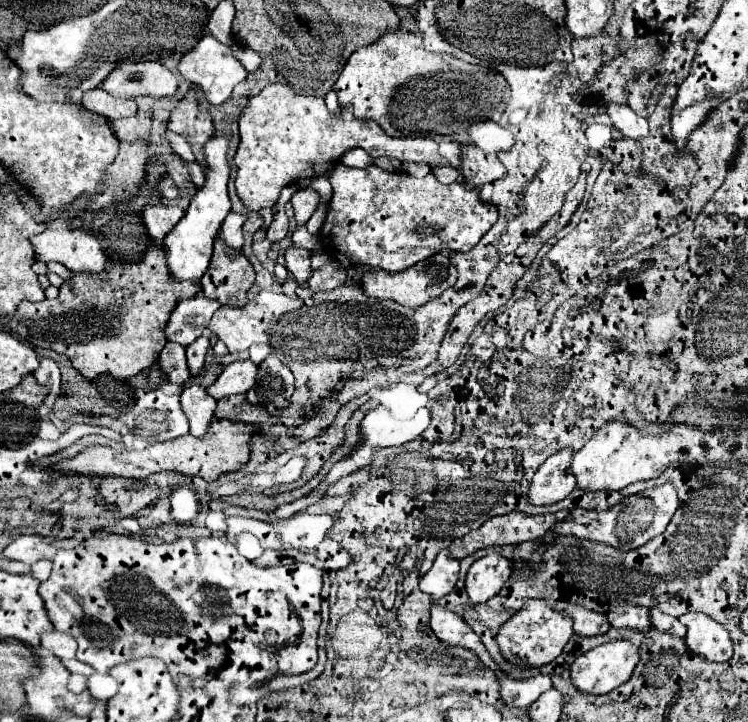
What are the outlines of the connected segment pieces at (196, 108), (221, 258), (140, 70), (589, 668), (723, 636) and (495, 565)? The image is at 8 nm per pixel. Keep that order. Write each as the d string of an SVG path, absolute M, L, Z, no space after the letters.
M192 87L186 93L186 97L182 97L176 103L176 107L170 115L168 129L188 135L196 161L204 167L204 141L208 141L208 137L212 137L214 123L212 123L210 113L200 105L196 95L198 95L198 89Z
M216 239L212 261L208 265L208 271L200 279L204 297L228 307L240 307L248 303L248 289L252 287L256 277L250 261L244 261L234 251L236 249Z
M158 61L124 63L106 77L102 89L118 97L172 97L178 89L178 79L166 65Z
M628 639L608 641L604 645L598 645L586 653L582 653L570 667L570 679L580 691L588 691L588 693L596 693L596 695L608 693L632 677L632 671L638 665L638 661L640 661L640 653L632 641L628 641Z
M688 611L680 617L686 625L686 645L708 661L728 661L732 657L732 639L728 629L706 613Z
M488 553L486 557L476 559L466 573L466 591L472 603L484 603L494 597L508 581L510 573L512 561L498 553Z

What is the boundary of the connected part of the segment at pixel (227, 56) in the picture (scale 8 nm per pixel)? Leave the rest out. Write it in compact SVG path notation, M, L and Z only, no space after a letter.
M204 35L200 39L200 43L180 59L178 71L184 75L186 81L190 81L192 85L200 87L204 91L204 97L210 103L214 103L214 105L220 105L226 99L230 99L232 97L232 89L248 77L248 71L244 69L244 65L232 55L230 45L220 43L212 35Z

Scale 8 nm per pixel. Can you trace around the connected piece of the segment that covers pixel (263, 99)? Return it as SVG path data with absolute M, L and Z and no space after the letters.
M272 83L250 97L238 125L240 145L234 157L238 167L236 191L242 203L252 211L272 207L286 185L322 175L328 165L338 163L338 159L354 147L362 147L372 157L386 155L398 161L432 165L438 159L438 145L430 137L390 137L376 121L356 119L352 105L340 107L340 113L332 115L324 97L300 95L284 83Z

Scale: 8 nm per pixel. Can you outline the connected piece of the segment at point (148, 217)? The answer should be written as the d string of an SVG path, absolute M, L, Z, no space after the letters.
M148 205L142 211L142 221L148 229L148 235L156 241L162 241L174 225L184 217L184 211L180 207L168 207L168 205Z

